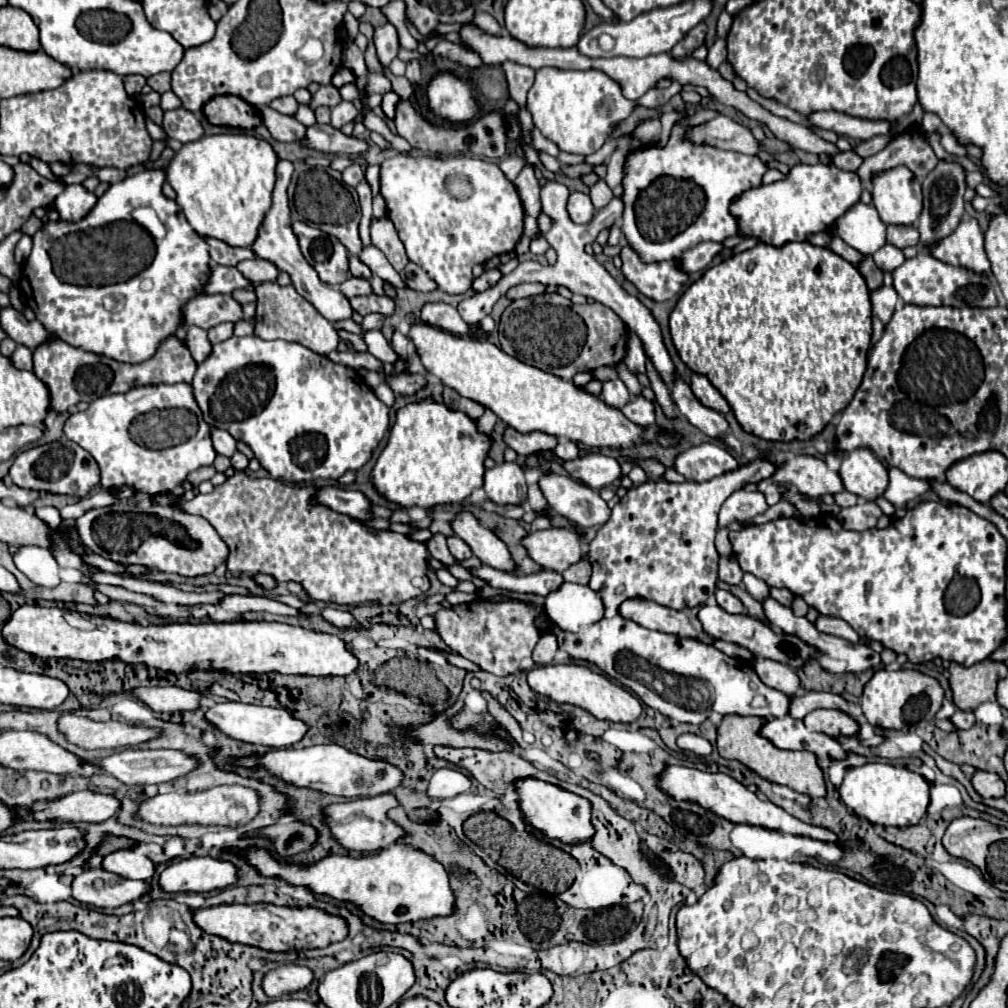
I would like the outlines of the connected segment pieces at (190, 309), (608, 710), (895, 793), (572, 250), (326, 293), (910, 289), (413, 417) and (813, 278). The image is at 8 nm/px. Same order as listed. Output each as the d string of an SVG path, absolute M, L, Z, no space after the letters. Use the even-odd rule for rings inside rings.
M196 295L182 307L182 317L186 325L198 325L208 331L224 321L242 319L242 307L232 295Z
M574 663L534 667L534 669L528 671L528 685L536 693L540 693L544 697L550 697L556 703L570 703L570 705L582 707L588 713L592 713L594 717L610 721L610 723L632 723L642 713L642 703L630 691L612 683L606 675L594 673L588 667L580 667L580 665L574 665Z
M866 763L862 767L848 769L838 793L840 801L854 815L882 827L916 825L926 815L926 807L930 803L928 781L906 767L894 767L890 763Z
M550 181L546 183L542 189L540 189L540 195L542 195L542 209L544 213L552 219L552 227L550 231L544 233L543 236L549 243L549 245L556 251L558 255L558 261L552 265L552 267L542 267L540 263L520 263L510 275L504 275L494 287L482 291L482 293L476 293L464 301L460 301L457 307L458 312L462 315L464 323L472 325L472 323L478 323L482 321L486 315L490 315L494 303L506 295L506 291L518 283L524 283L524 281L538 281L538 283L544 283L544 285L564 285L568 287L572 293L578 293L578 295L584 295L588 299L594 299L598 303L604 303L608 305L628 327L630 331L634 331L638 335L638 339L642 341L642 347L644 347L644 353L648 357L648 361L652 361L654 369L658 371L660 379L672 387L674 381L678 381L678 371L664 347L664 341L662 341L662 333L660 333L660 325L656 323L656 319L652 317L650 309L640 303L636 297L632 297L630 293L626 293L618 283L616 279L592 257L592 255L586 255L584 251L584 245L586 243L594 243L596 235L606 229L606 227L612 227L614 223L618 223L622 219L622 213L624 213L624 203L622 199L612 199L604 209L596 211L594 219L588 223L588 225L576 225L568 211L566 211L566 203L568 203L568 187L558 183L558 181Z
M278 161L278 165L276 165L276 187L274 187L274 193L272 193L272 207L266 213L264 223L260 225L260 235L258 235L256 243L252 245L252 251L260 259L266 259L266 261L274 263L280 271L288 273L292 277L292 285L296 287L296 291L306 301L310 301L330 323L336 323L336 321L342 321L342 319L350 319L352 317L352 307L350 307L348 299L344 295L340 295L340 291L336 291L334 287L322 283L320 277L316 275L314 267L308 265L304 261L304 257L300 255L300 247L296 243L296 235L290 229L290 205L288 205L288 195L286 195L290 177L292 177L292 163L290 161Z
M920 251L914 259L908 259L904 265L900 265L894 273L894 289L898 297L906 305L932 305L932 307L996 307L996 283L994 279L984 279L980 275L972 275L970 271L964 271L962 267L948 267L948 263L940 263L932 255Z
M432 399L410 403L398 409L396 423L390 431L388 445L384 447L384 451L380 453L372 469L372 485L386 501L396 503L404 511L410 511L412 507L420 507L428 511L436 505L454 505L466 499L474 489L482 487L484 459L486 459L488 449L490 449L488 435L478 433L476 423L468 419L464 413L452 411Z
M808 241L802 243L784 243L782 247L772 247L766 243L758 243L756 247L738 253L734 257L730 257L728 261L722 261L720 265L714 265L712 269L708 269L698 281L694 281L684 295L678 299L676 307L670 314L670 335L680 359L694 371L692 375L692 391L698 397L700 403L704 403L706 407L718 411L718 413L728 413L730 407L738 419L738 423L742 425L744 431L762 437L766 441L794 441L794 439L810 439L816 433L820 433L830 421L832 417L846 409L846 405L852 401L856 389L862 383L864 371L866 371L866 357L868 357L870 349L870 337L872 337L872 307L870 307L870 291L866 287L864 277L860 275L858 267L848 263L846 259L842 259L840 255L836 255L830 249L824 247L816 247ZM794 423L802 423L806 429L800 433L794 429Z

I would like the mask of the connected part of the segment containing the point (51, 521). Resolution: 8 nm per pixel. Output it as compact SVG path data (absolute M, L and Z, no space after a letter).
M42 507L42 509L32 509L32 513L42 519L49 527L57 527L62 522L59 511L56 511L54 507Z

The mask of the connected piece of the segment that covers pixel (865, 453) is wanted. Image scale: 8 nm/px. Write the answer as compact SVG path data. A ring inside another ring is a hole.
M868 449L846 453L838 473L844 489L864 501L876 501L888 487L886 467Z

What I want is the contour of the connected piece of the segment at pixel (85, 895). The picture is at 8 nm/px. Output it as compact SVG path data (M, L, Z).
M84 869L72 881L72 897L88 907L120 907L148 893L146 881L120 879L104 869Z

